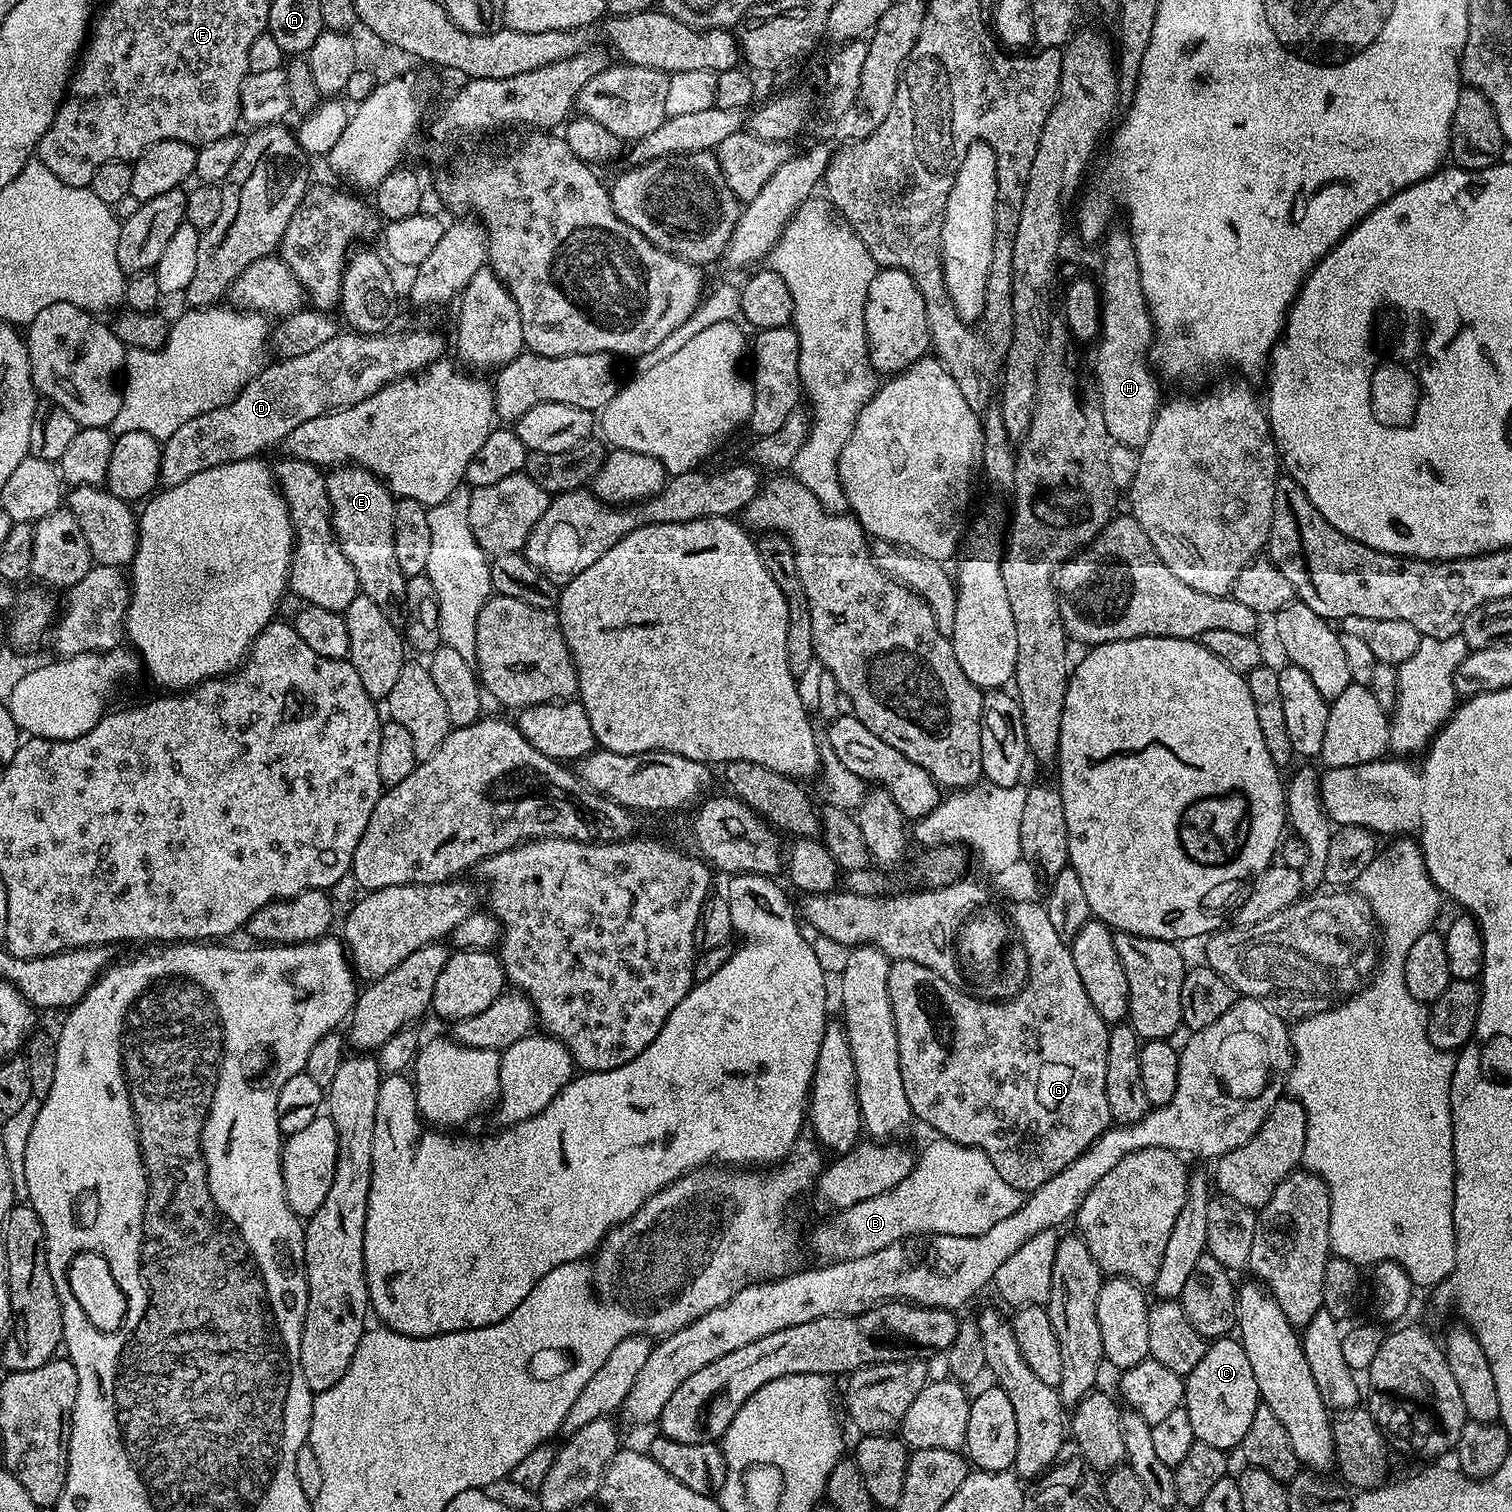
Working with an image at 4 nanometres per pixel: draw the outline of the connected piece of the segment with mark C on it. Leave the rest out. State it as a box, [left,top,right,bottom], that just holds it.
[1182,1338,1261,1450]

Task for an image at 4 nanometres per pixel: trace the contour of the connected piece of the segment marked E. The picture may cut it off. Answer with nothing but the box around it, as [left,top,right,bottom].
[326,466,408,613]

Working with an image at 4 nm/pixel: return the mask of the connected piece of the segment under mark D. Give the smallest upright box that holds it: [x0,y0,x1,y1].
[160,330,445,488]

